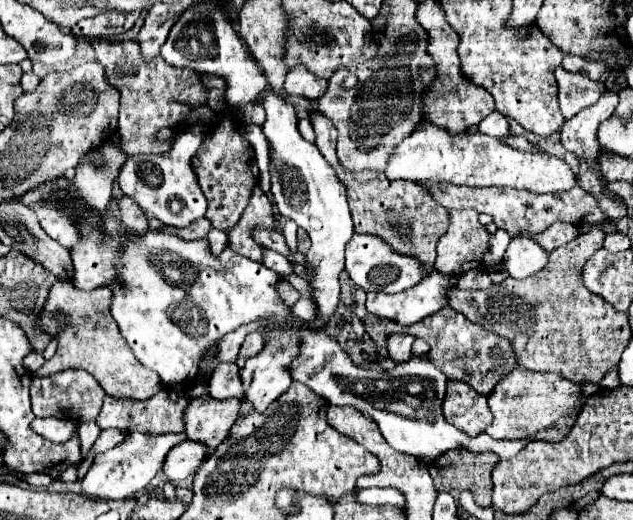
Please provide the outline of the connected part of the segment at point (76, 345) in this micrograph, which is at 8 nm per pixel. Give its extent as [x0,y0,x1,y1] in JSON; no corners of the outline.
[39,281,161,401]

